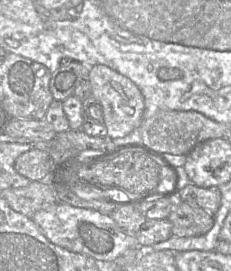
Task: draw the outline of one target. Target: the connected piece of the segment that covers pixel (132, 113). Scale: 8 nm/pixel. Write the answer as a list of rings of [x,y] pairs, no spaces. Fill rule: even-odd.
[[[95,64],[89,67],[88,79],[92,87],[92,96],[102,106],[104,133],[112,139],[127,136],[140,126],[143,119],[145,103],[140,89],[128,77],[105,64]]]

